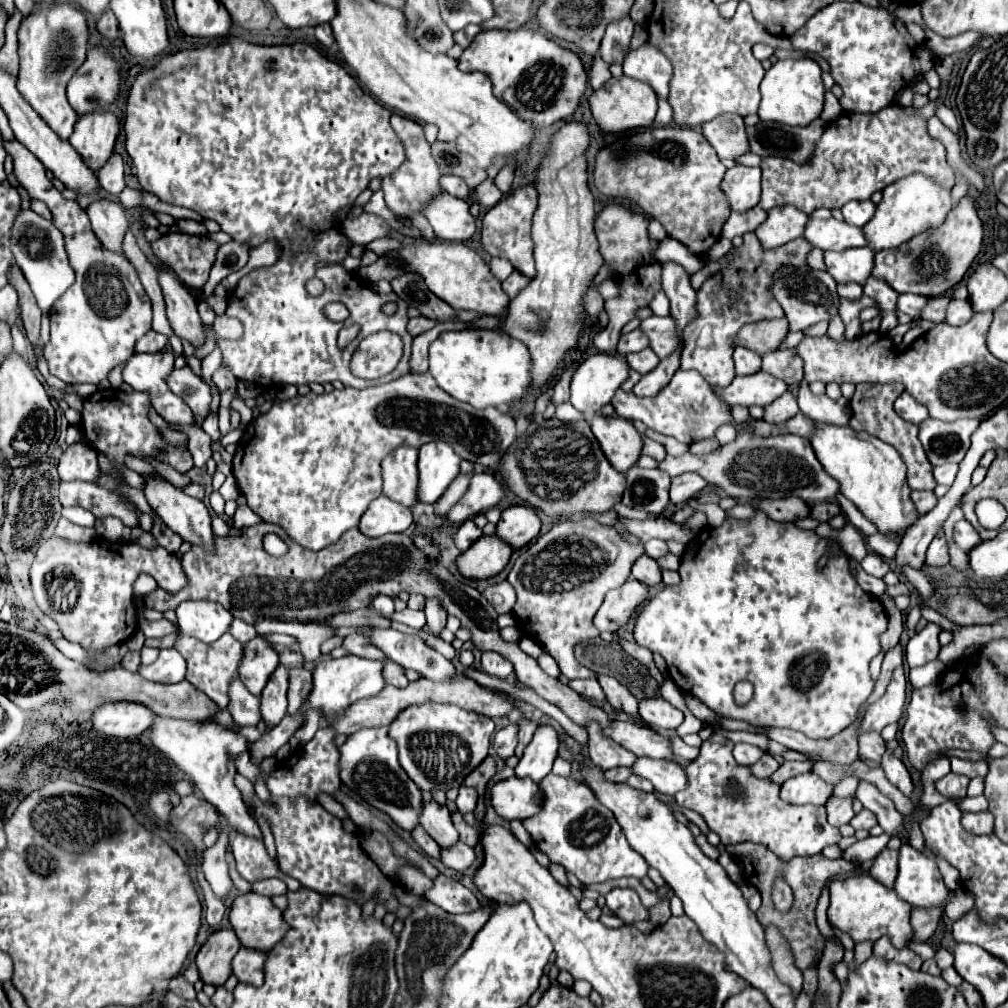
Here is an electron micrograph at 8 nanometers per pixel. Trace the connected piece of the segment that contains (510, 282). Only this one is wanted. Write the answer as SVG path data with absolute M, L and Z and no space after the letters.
M513 271L513 275L507 279L507 295L509 295L509 297L515 297L515 295L517 295L521 289L525 289L529 283L531 283L529 277L525 277L525 275L519 273L519 271Z

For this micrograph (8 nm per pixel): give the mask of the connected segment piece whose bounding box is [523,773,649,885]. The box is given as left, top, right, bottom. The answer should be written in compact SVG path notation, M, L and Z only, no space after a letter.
M549 773L541 783L541 809L523 821L523 827L533 837L533 843L551 863L563 865L581 883L603 883L617 877L645 877L649 863L629 847L625 833L617 825L613 813L605 809L585 783L571 777Z

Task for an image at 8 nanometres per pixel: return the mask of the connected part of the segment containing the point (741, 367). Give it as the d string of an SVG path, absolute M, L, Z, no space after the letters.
M737 347L733 359L735 359L735 373L737 375L751 375L761 369L761 357L745 347Z

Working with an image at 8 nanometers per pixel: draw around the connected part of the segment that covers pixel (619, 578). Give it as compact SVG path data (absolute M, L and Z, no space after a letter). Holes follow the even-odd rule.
M579 517L577 521L563 521L553 525L547 533L539 535L511 567L511 585L517 591L515 615L521 623L521 631L543 643L551 657L559 663L561 673L568 679L595 677L595 672L577 663L573 657L573 645L599 637L599 629L593 625L593 615L601 607L607 591L621 587L629 575L633 563L645 553L643 543L631 543L619 535L615 527L601 525L595 517ZM543 583L583 583L571 591L545 591Z

